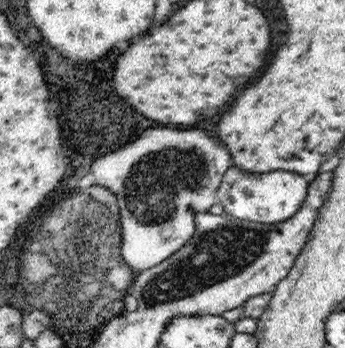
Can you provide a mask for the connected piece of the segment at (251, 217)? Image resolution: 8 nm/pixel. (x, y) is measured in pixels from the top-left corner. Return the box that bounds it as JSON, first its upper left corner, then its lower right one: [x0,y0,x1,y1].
[217,165,308,224]

